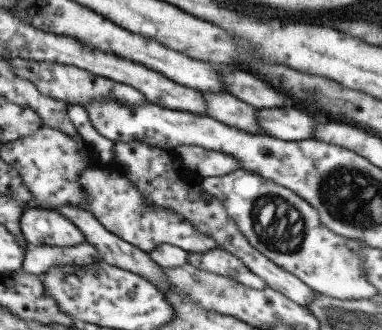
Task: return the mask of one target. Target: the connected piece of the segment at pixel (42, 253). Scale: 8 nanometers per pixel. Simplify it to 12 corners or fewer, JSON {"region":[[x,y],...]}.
{"region":[[85,240],[73,246],[33,246],[24,250],[19,269],[40,275],[52,266],[99,262]]}

